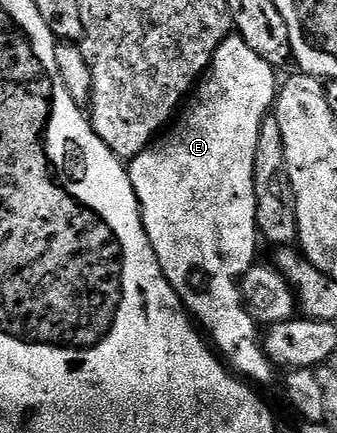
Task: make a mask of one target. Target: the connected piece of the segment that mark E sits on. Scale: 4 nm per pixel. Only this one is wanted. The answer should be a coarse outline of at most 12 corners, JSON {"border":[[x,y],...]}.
{"border":[[225,37],[128,161],[142,226],[235,374],[276,374],[242,302],[279,78]]}

